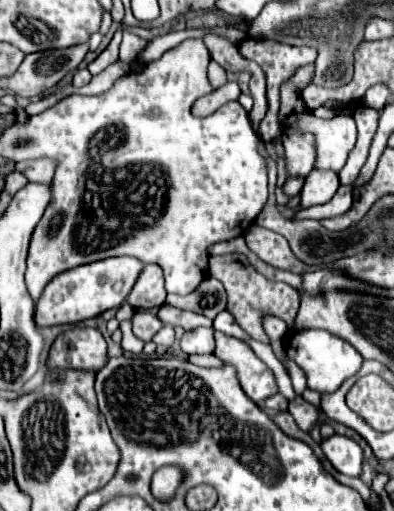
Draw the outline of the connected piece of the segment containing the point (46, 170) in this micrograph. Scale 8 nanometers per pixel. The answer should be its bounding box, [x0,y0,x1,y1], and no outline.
[16,158,54,182]

